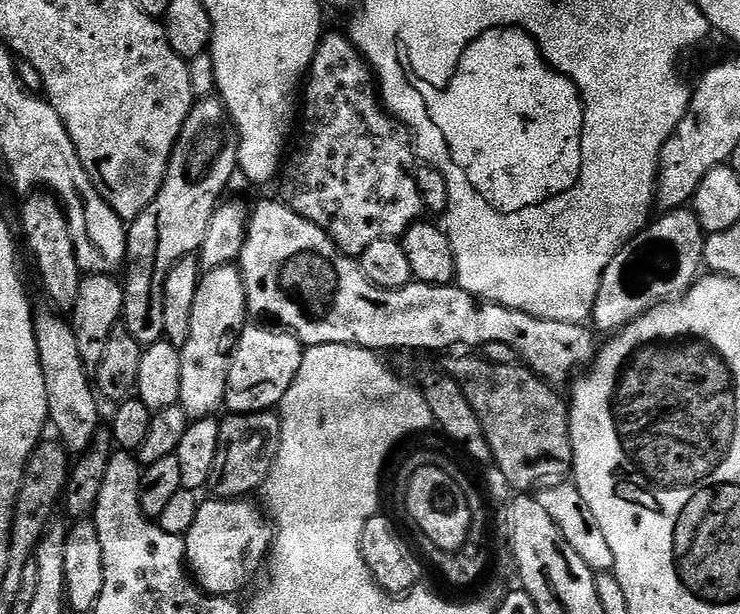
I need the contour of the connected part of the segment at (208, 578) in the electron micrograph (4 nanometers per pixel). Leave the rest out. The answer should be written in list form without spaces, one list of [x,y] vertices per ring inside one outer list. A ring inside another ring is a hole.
[[[211,498],[211,499],[212,500],[205,499],[203,503],[201,503],[200,509],[198,510],[198,518],[194,518],[194,526],[190,526],[190,530],[188,531],[188,535],[186,537],[186,564],[187,567],[190,569],[191,575],[194,577],[195,583],[199,585],[199,587],[203,589],[203,591],[207,593],[207,595],[218,596],[221,598],[228,598],[231,597],[233,594],[236,594],[232,592],[238,591],[239,588],[242,587],[243,584],[247,582],[248,575],[250,575],[252,572],[252,547],[254,547],[255,544],[257,544],[258,547],[267,549],[269,545],[271,545],[274,539],[274,528],[273,525],[270,523],[269,517],[265,515],[265,513],[261,511],[259,507],[257,507],[258,509],[256,509],[254,505],[248,504],[252,502],[245,502],[243,499],[238,499],[238,500],[222,500],[219,498]]]

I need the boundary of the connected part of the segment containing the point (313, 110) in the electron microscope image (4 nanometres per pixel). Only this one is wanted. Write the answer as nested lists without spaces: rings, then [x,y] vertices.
[[[325,35],[321,39],[318,50],[312,59],[312,67],[309,68],[306,83],[302,88],[302,124],[304,120],[304,141],[300,144],[300,149],[296,152],[296,157],[292,160],[292,165],[288,168],[288,197],[286,203],[289,208],[293,208],[302,218],[309,220],[323,230],[330,239],[339,246],[345,256],[358,258],[370,246],[370,242],[379,240],[395,240],[403,237],[411,224],[417,223],[421,219],[420,215],[425,215],[424,199],[420,193],[420,188],[416,185],[416,177],[413,169],[417,167],[418,160],[414,155],[414,141],[411,132],[403,124],[397,122],[386,111],[379,95],[378,84],[374,79],[374,73],[368,66],[367,60],[361,56],[360,52],[353,47],[351,39],[344,36]]]

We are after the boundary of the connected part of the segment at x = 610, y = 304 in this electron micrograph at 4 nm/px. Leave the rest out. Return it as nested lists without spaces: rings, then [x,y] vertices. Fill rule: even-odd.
[[[668,210],[663,215],[661,220],[656,221],[655,219],[644,229],[638,240],[640,249],[625,262],[624,268],[620,262],[614,262],[606,270],[606,274],[600,283],[596,306],[592,311],[592,320],[597,329],[600,327],[602,331],[608,332],[607,334],[615,334],[621,328],[635,324],[641,316],[648,315],[655,308],[665,304],[675,304],[677,300],[688,295],[688,291],[701,275],[706,233],[704,227],[698,222],[695,212],[691,210]]]

